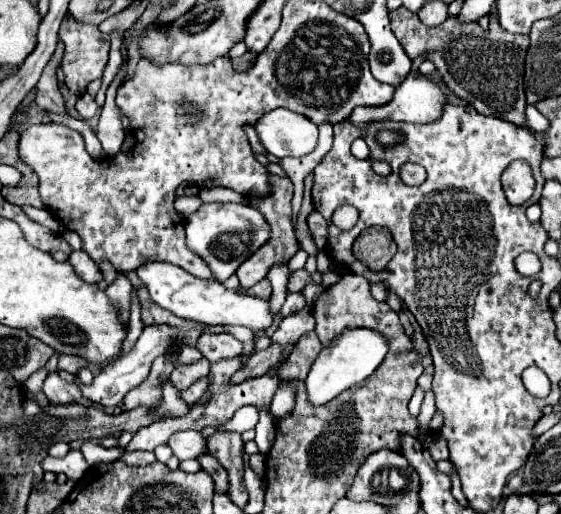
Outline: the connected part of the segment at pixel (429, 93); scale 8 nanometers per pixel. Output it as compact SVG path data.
M415 70L395 90L395 98L389 104L385 104L381 108L357 108L349 120L355 122L357 126L365 126L371 120L397 120L397 122L401 120L401 122L429 124L429 122L439 120L445 106L447 106L447 94L443 92L443 88L439 84L435 84L429 76L423 76L419 70Z

